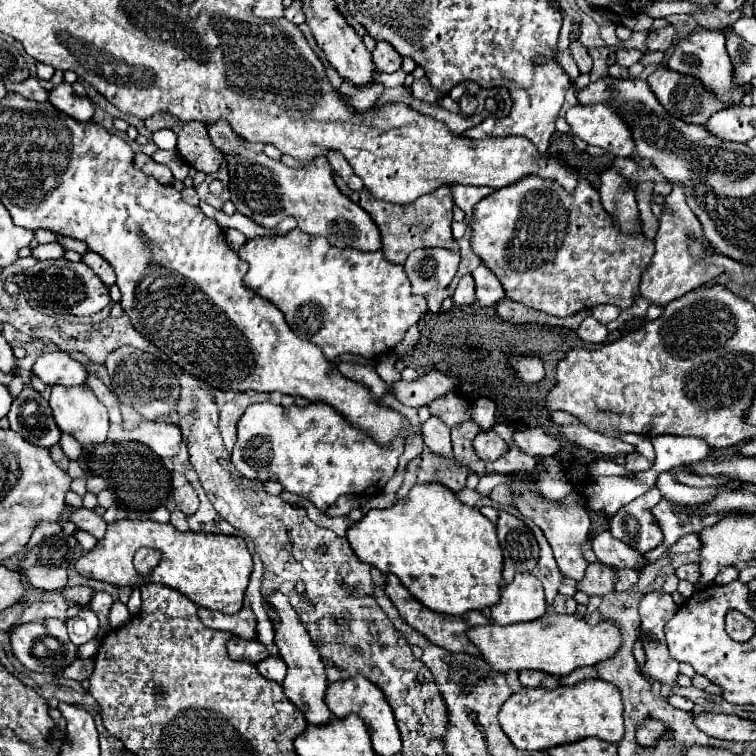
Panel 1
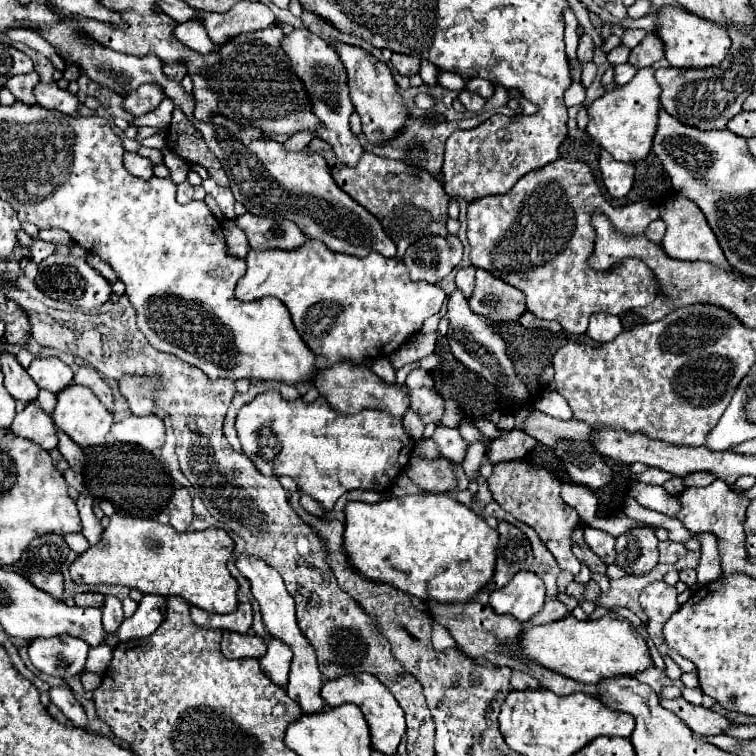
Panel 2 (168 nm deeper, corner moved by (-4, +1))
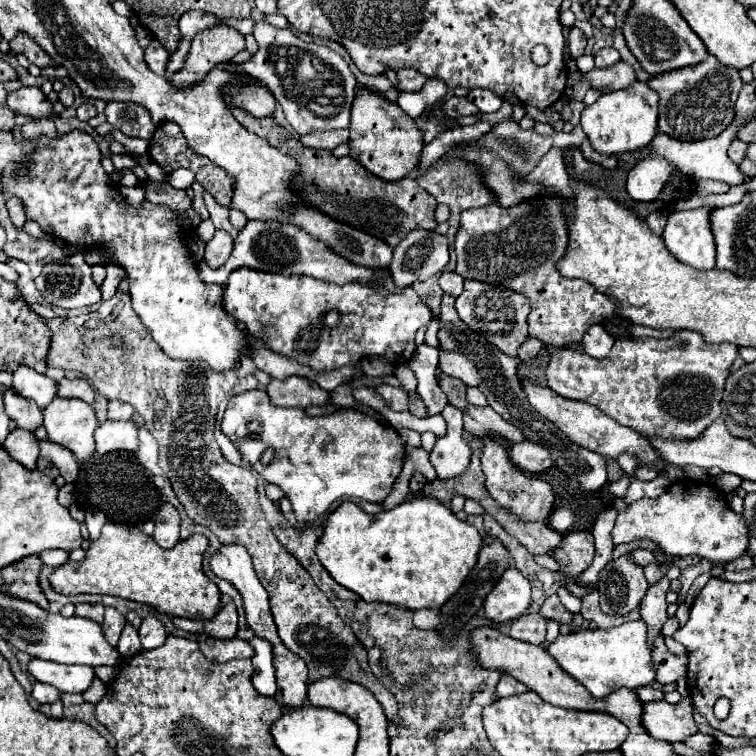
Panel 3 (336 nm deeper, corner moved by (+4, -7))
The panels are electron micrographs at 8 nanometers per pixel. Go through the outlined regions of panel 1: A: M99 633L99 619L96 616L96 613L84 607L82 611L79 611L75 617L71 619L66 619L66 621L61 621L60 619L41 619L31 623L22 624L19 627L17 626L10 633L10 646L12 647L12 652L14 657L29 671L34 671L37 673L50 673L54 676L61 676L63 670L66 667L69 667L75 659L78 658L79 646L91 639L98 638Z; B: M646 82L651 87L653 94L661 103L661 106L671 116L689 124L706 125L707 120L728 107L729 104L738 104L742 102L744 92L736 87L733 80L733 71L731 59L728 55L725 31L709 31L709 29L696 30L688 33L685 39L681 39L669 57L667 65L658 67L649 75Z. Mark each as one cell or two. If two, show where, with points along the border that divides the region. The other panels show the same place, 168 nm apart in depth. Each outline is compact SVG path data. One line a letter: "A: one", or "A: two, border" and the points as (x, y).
A: two, border (64, 621), (68, 637), (77, 646)
B: two, border (665, 66), (696, 76), (728, 104)

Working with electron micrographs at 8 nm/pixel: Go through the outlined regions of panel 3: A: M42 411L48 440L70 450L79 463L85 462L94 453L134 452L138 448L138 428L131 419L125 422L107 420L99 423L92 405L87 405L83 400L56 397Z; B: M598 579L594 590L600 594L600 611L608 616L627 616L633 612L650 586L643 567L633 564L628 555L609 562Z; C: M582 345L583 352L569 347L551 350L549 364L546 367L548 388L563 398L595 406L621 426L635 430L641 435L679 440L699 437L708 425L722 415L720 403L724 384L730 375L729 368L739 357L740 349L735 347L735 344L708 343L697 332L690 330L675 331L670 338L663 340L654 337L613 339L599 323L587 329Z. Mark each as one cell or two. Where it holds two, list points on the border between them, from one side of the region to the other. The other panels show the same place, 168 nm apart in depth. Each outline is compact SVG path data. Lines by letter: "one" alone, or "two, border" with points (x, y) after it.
A: two, border (99, 423), (93, 432), (96, 452)
B: one
C: two, border (614, 339), (605, 357), (597, 359), (584, 352)

